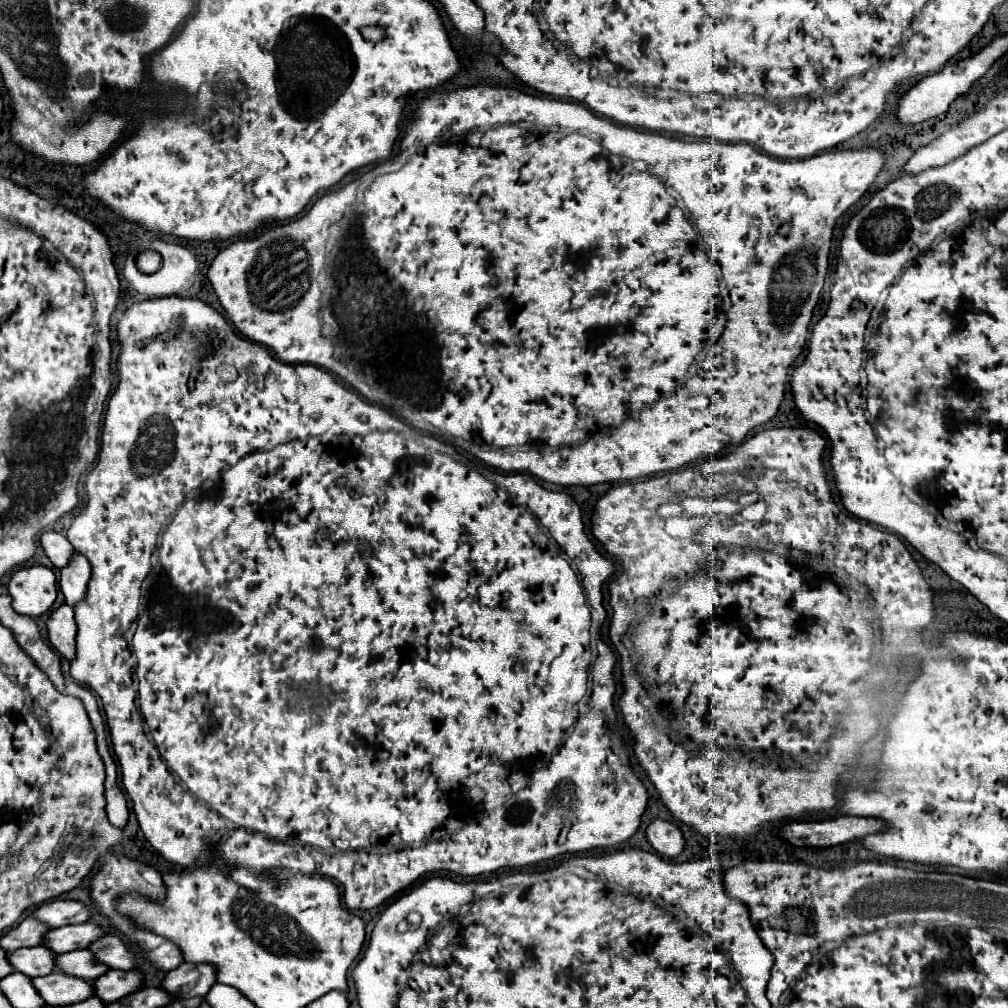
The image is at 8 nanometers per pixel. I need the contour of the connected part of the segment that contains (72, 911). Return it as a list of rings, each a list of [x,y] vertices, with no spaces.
[[[53,900],[39,906],[33,916],[51,928],[59,928],[67,924],[87,922],[91,918],[91,908],[81,900]]]

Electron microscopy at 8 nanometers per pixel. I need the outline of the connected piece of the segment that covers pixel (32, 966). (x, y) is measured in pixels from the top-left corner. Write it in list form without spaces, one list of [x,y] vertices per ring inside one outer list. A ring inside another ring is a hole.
[[[33,946],[33,948],[21,948],[9,954],[9,962],[17,972],[23,972],[31,978],[47,976],[51,974],[55,966],[57,954],[47,946]]]

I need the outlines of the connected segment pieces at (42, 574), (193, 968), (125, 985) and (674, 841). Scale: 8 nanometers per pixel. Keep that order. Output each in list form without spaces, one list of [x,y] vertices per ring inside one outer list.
[[[31,566],[17,570],[7,586],[13,598],[15,612],[33,618],[45,614],[57,598],[55,580],[57,578],[53,570],[45,566]]]
[[[183,962],[175,970],[169,970],[163,988],[171,992],[173,996],[181,998],[193,998],[193,996],[205,996],[209,988],[215,984],[215,968],[211,964],[189,964]]]
[[[109,970],[103,976],[95,980],[95,996],[103,996],[107,1004],[121,1000],[123,996],[129,996],[137,992],[143,984],[143,974],[139,970]]]
[[[653,820],[649,824],[647,840],[663,858],[675,858],[685,848],[685,838],[681,830],[673,822],[665,822],[665,820]]]

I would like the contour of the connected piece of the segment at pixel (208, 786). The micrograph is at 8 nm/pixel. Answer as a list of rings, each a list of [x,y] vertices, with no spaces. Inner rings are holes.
[[[157,298],[157,300],[137,302],[129,310],[123,312],[123,316],[121,316],[121,320],[117,324],[117,330],[119,330],[119,342],[121,342],[121,354],[119,354],[119,362],[117,362],[119,384],[117,384],[117,390],[113,392],[113,396],[111,396],[111,400],[107,404],[107,416],[105,416],[105,426],[103,426],[103,434],[101,434],[99,462],[95,464],[95,468],[85,478],[87,506],[73,520],[73,524],[71,524],[69,532],[67,532],[69,542],[83,556],[87,556],[87,560],[91,562],[91,568],[93,568],[93,576],[89,580],[87,596],[85,596],[85,600],[81,600],[75,606],[75,620],[77,620],[79,632],[77,632],[77,656],[71,662],[71,678],[81,682],[81,684],[85,684],[87,688],[90,688],[101,698],[103,710],[105,710],[105,716],[107,716],[107,726],[109,726],[113,750],[115,750],[115,756],[117,756],[117,760],[121,764],[121,780],[123,780],[123,786],[125,786],[127,794],[133,800],[133,810],[137,814],[139,826],[141,826],[145,838],[149,840],[149,844],[167,862],[179,864],[183,868],[189,868],[189,866],[195,866],[195,862],[199,862],[205,846],[207,846],[207,850],[217,846],[223,864],[229,868],[231,878],[237,884],[245,886],[245,888],[251,888],[251,890],[273,888],[275,884],[273,884],[273,878],[269,876],[269,874],[275,872],[273,868],[283,868],[283,870],[293,872],[293,874],[313,874],[313,876],[319,874],[319,876],[331,878],[337,884],[341,884],[343,900],[345,900],[347,908],[351,908],[351,910],[353,908],[369,910],[369,908],[381,906],[387,898],[391,898],[393,894],[397,894],[403,888],[407,888],[413,880],[417,880],[425,872],[447,870],[447,872],[455,872],[455,874],[461,874],[461,876],[479,876],[479,874],[495,872],[495,870],[501,870],[501,868],[519,868],[519,866],[535,864],[535,862],[549,860],[549,858],[555,858],[555,856],[565,854],[565,852],[587,852],[587,850],[593,850],[593,848],[615,846],[615,844],[621,844],[621,842],[629,840],[637,832],[637,828],[641,824],[641,814],[645,812],[645,806],[647,806],[647,788],[629,768],[629,752],[627,752],[627,748],[623,744],[623,736],[621,736],[621,730],[617,726],[617,714],[613,710],[613,694],[615,694],[613,666],[615,666],[615,656],[613,656],[611,648],[603,640],[597,638],[596,647],[599,655],[595,658],[594,664],[594,662],[591,662],[593,660],[591,644],[589,646],[590,631],[591,634],[599,634],[599,630],[601,630],[601,626],[605,622],[605,616],[607,616],[607,612],[603,608],[601,586],[603,586],[603,582],[607,578],[613,576],[615,566],[613,566],[613,562],[609,558],[601,556],[595,550],[595,546],[589,542],[589,538],[587,538],[587,534],[583,530],[581,510],[579,510],[579,506],[575,504],[575,500],[569,494],[565,494],[565,492],[549,492],[543,486],[539,486],[529,474],[503,474],[503,472],[497,472],[497,470],[489,468],[487,464],[481,464],[481,474],[487,476],[487,480],[485,480],[477,470],[467,468],[462,463],[453,460],[453,457],[449,456],[448,452],[443,451],[442,447],[445,447],[445,444],[438,443],[438,440],[432,436],[422,436],[421,428],[433,427],[433,424],[429,424],[419,414],[419,410],[413,408],[411,404],[407,404],[401,396],[393,394],[393,410],[389,410],[389,406],[387,408],[385,406],[377,406],[375,402],[369,402],[369,400],[364,399],[358,390],[352,388],[333,372],[329,374],[329,371],[321,370],[321,368],[313,366],[313,364],[285,364],[285,362],[277,360],[265,346],[255,344],[253,340],[241,338],[241,334],[237,334],[237,330],[231,328],[225,322],[225,318],[221,314],[217,314],[217,312],[211,316],[211,326],[209,326],[211,348],[209,350],[205,350],[205,346],[201,348],[201,344],[195,342],[197,338],[193,338],[193,336],[207,336],[207,304],[201,302],[201,300]],[[493,482],[503,486],[503,488],[507,488],[517,498],[517,504],[507,496],[507,492],[497,488]],[[138,617],[139,626],[137,626],[137,632],[133,636],[133,652],[137,656],[136,663],[134,663],[131,660],[133,658],[131,648],[127,640],[123,638],[123,632],[131,626],[131,620],[136,620]],[[193,692],[197,692],[197,696],[201,692],[201,698],[203,698],[201,704],[197,700],[197,708],[195,708]],[[588,694],[591,696],[591,702],[589,702],[589,697],[587,714],[581,718],[579,717],[578,703],[579,700],[588,696]],[[359,736],[363,736],[363,756],[359,756]]]

